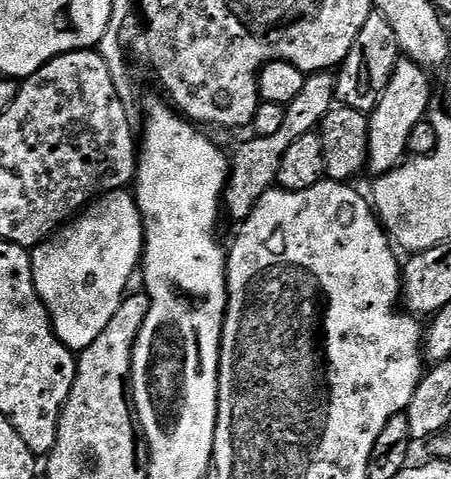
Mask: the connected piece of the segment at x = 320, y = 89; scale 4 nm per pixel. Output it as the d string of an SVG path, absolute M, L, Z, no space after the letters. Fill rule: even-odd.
M331 71L311 73L305 79L298 98L286 106L286 122L282 122L275 134L269 136L257 136L248 138L245 144L236 148L236 153L230 156L230 171L228 173L228 184L224 187L224 198L222 208L236 219L242 222L258 206L258 198L266 194L276 183L278 166L282 166L282 156L286 154L287 148L302 134L316 132L320 127L322 118L334 107L334 93L336 90L336 78Z

